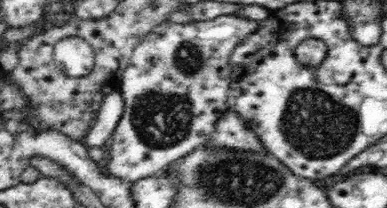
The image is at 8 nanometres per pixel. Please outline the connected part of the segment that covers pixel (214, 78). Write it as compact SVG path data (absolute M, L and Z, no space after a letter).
M219 16L209 21L190 21L173 23L165 20L135 47L128 64L121 72L117 90L124 101L123 115L119 125L113 130L113 145L109 159L101 163L106 176L112 179L134 182L143 178L157 176L177 158L184 157L195 148L206 147L217 135L217 121L223 111L229 108L228 91L229 63L232 50L244 40L259 21L241 20L231 16Z

